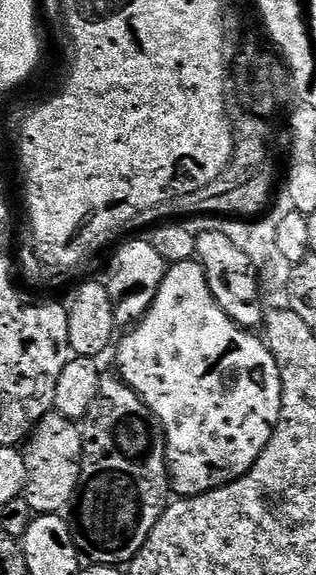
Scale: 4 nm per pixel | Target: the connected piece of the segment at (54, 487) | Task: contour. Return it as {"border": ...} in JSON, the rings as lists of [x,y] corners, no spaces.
{"border":[[[53,410],[38,422],[23,446],[26,466],[24,498],[34,515],[62,513],[74,501],[83,465],[82,429]]]}

